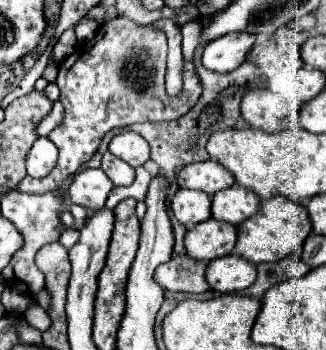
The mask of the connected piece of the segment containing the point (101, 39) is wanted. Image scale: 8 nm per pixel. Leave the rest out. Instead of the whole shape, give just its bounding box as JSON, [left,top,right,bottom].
[18,17,202,195]

